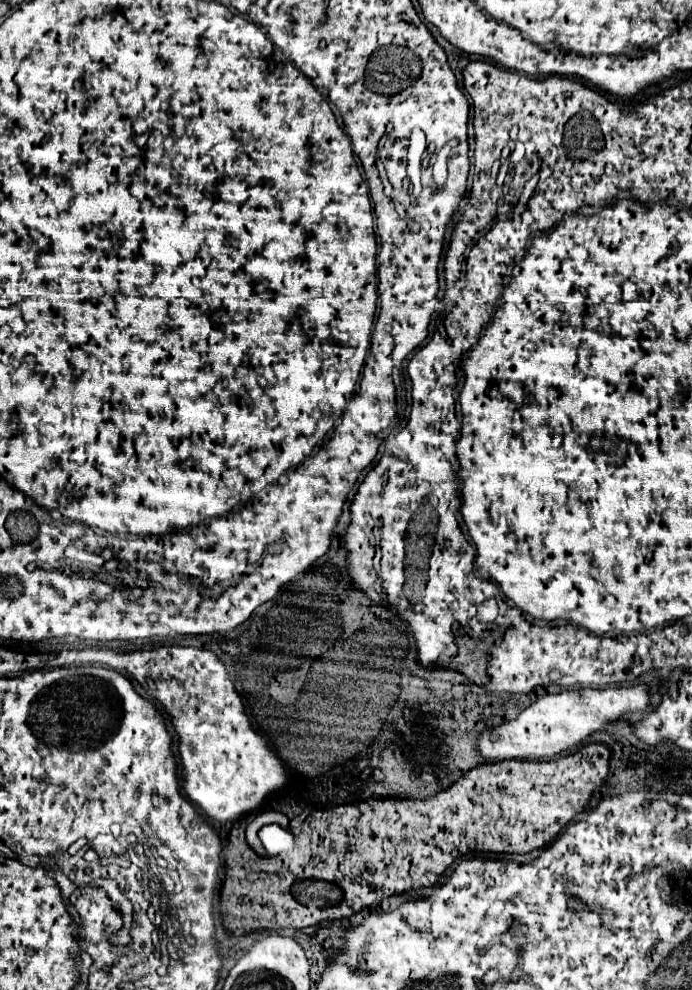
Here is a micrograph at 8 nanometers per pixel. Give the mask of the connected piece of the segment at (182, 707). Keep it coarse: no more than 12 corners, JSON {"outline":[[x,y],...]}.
{"outline":[[71,651],[126,670],[179,735],[183,791],[235,821],[287,783],[211,651]]}

